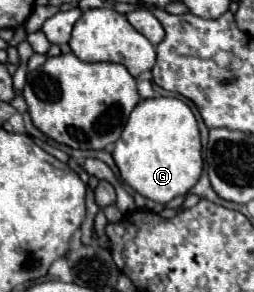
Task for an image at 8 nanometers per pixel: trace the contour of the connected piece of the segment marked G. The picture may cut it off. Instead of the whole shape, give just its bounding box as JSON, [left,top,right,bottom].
[113,96,203,204]

